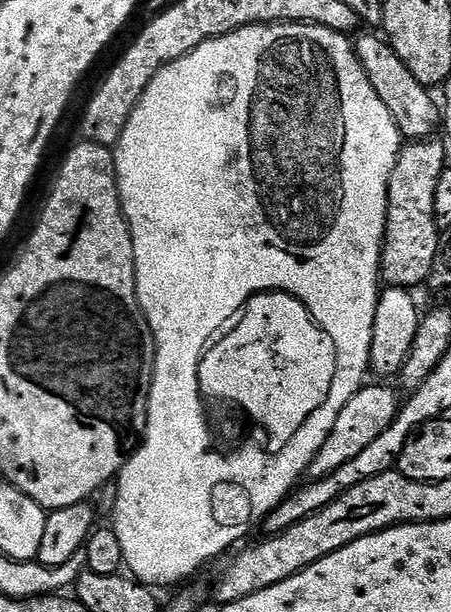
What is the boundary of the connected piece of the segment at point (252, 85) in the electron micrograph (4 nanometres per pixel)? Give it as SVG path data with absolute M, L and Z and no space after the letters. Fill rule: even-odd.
M304 22L244 26L232 30L230 34L208 38L187 56L163 67L151 80L151 84L147 84L139 104L127 120L127 128L123 128L123 136L115 147L117 191L121 194L121 211L129 221L129 231L133 237L137 299L145 313L145 319L149 321L157 345L145 436L141 439L140 446L129 455L115 479L117 503L113 506L111 521L112 529L118 534L124 565L127 570L129 568L128 573L136 581L150 588L173 586L176 582L191 577L204 562L219 557L224 550L232 551L240 538L248 536L252 526L257 526L260 522L262 525L270 512L287 495L293 493L302 481L309 463L321 451L327 436L335 428L335 420L339 412L343 412L347 400L351 400L351 396L355 396L357 391L366 385L365 370L367 374L370 369L371 332L375 328L375 308L379 287L382 285L381 245L385 239L387 192L391 172L395 168L402 145L399 128L395 120L391 120L391 112L387 112L383 100L375 96L375 88L371 88L371 80L367 80L361 62L357 59L354 43L346 35L336 34L331 28L307 26ZM286 296L294 297L301 310L305 310L305 314L317 314L323 328L319 334L309 332L293 336L291 322L295 320L269 320L269 328L265 328L269 332L259 332L257 336L251 336L251 348L247 348L247 352L243 352L241 356L249 356L245 358L245 366L251 372L249 384L245 382L245 388L235 390L237 398L245 402L245 406L241 410L241 404L235 404L235 400L231 400L232 409L249 419L246 422L229 424L223 417L215 414L217 404L210 399L210 394L204 391L204 383L200 383L206 358L218 342L245 319L253 302L263 297Z

